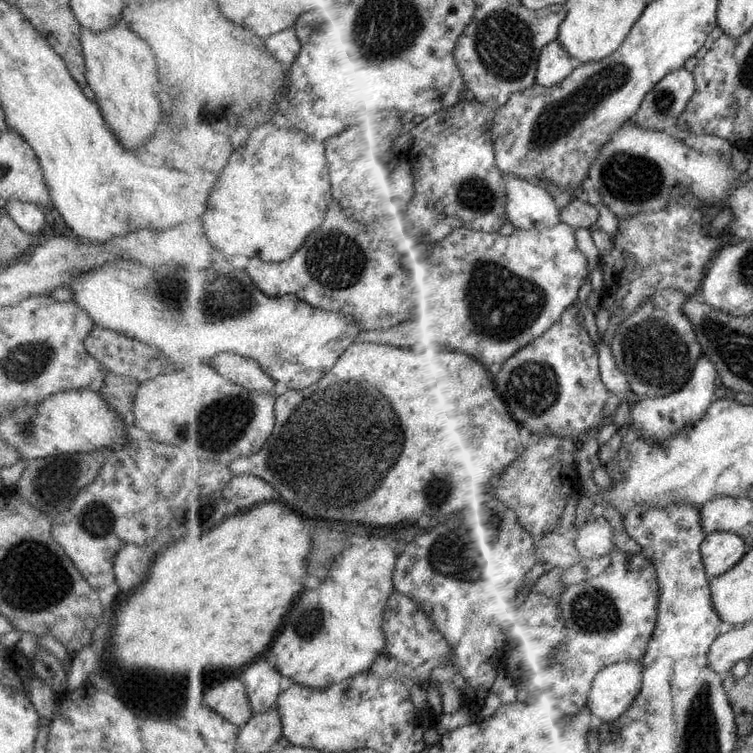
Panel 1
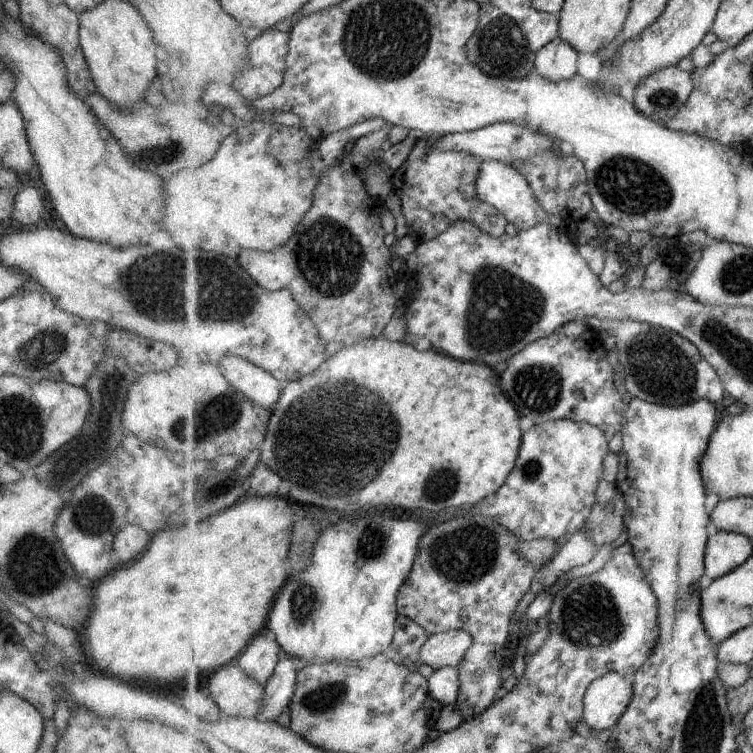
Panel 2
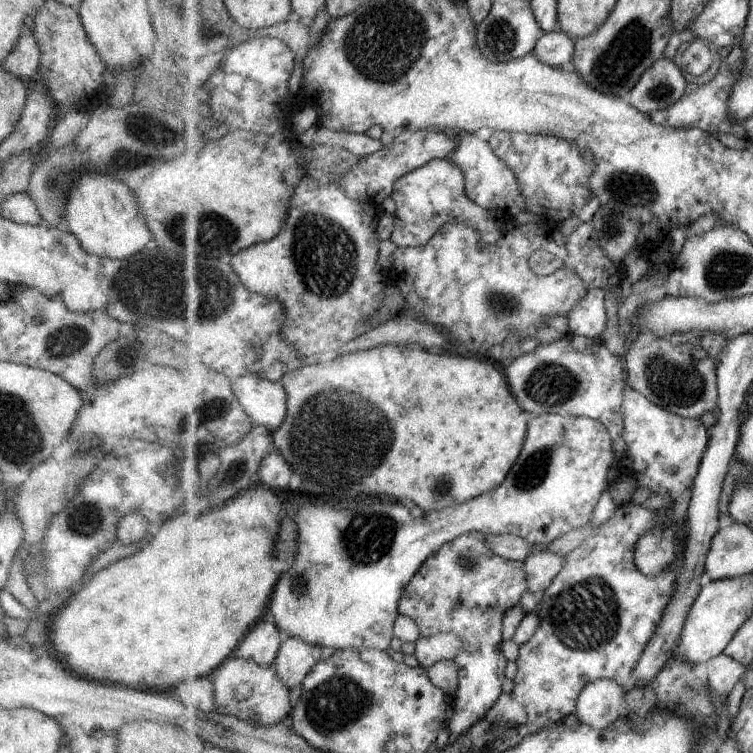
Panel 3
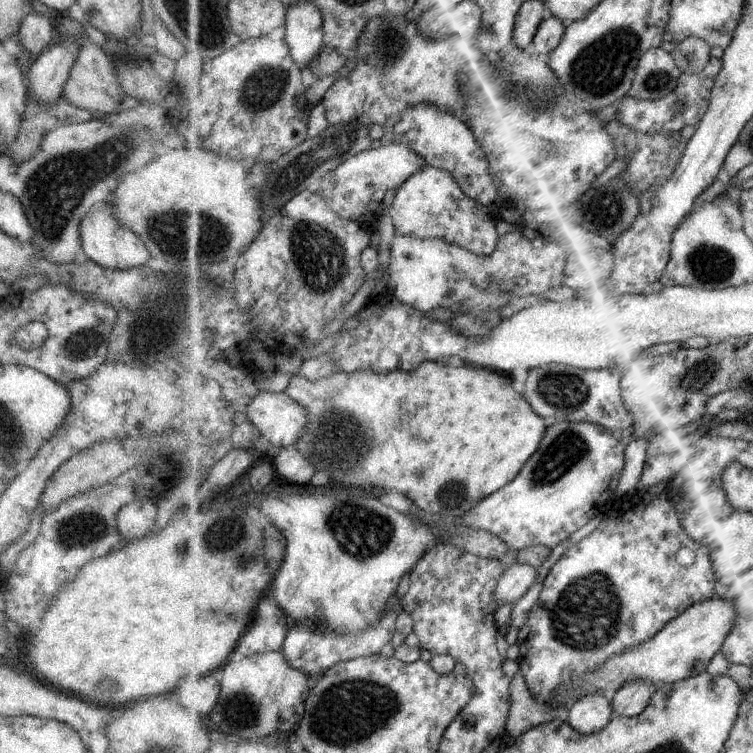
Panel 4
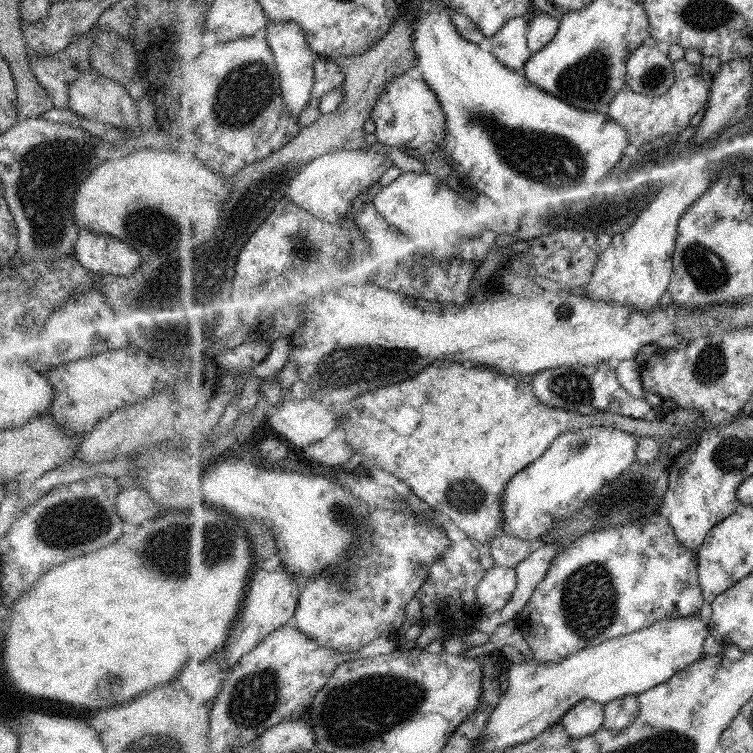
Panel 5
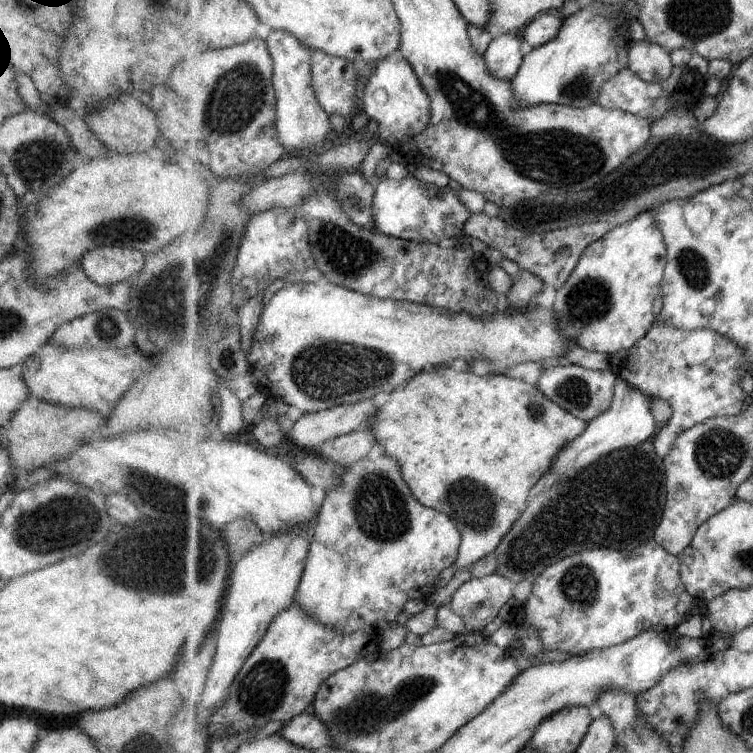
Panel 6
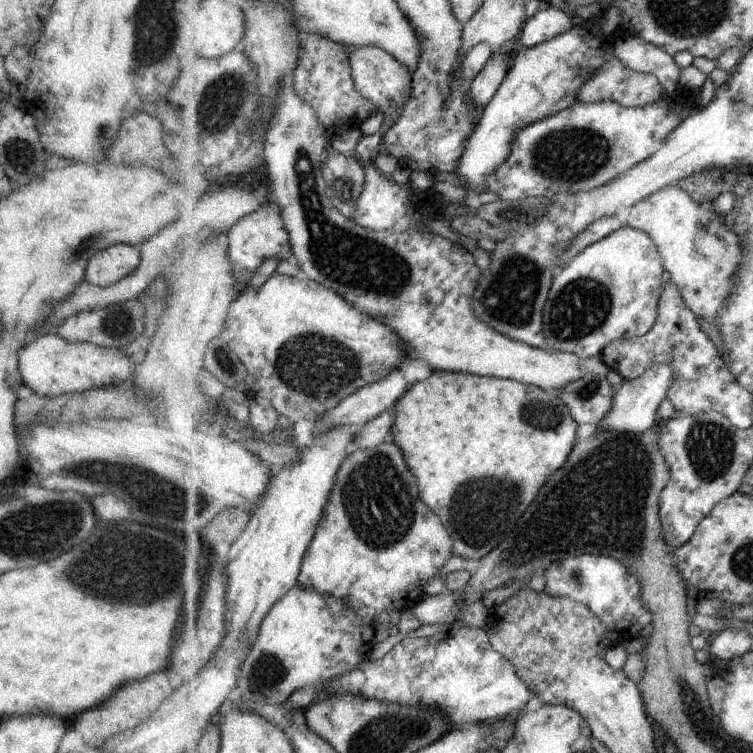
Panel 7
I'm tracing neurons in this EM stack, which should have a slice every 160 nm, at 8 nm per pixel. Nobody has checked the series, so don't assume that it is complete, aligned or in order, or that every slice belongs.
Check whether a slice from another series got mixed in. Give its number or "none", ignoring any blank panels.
none

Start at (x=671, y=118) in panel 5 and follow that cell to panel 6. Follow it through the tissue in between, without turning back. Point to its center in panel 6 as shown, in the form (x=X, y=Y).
(x=628, y=92)

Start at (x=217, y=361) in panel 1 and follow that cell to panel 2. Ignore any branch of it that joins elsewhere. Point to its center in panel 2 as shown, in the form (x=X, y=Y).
(x=259, y=385)

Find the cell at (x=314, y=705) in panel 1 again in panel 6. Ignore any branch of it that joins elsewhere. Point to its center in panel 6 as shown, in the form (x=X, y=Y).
(x=399, y=705)

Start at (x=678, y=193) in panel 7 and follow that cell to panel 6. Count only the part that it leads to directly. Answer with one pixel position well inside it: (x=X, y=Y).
(x=719, y=253)

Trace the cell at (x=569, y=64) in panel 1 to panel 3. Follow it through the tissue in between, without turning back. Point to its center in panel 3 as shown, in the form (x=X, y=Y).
(x=557, y=49)

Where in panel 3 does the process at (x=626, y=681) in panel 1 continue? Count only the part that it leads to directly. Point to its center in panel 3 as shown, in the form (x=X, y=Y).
(x=600, y=706)

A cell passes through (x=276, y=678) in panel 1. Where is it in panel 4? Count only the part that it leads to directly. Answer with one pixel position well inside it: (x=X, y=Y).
(x=271, y=624)

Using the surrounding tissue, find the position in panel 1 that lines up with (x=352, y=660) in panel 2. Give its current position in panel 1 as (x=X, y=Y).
(x=354, y=665)

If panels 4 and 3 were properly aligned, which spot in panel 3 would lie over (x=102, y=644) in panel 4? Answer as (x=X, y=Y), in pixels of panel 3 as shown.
(x=100, y=640)

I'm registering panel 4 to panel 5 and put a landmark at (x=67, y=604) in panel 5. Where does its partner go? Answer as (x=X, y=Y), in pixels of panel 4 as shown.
(x=64, y=609)

